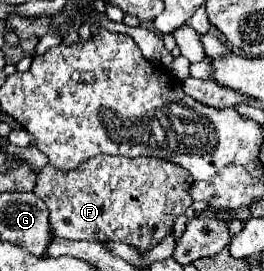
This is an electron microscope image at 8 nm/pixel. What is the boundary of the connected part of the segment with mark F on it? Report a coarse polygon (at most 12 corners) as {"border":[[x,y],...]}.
{"border":[[97,155],[33,193],[57,237],[147,251],[191,207],[189,171]]}

